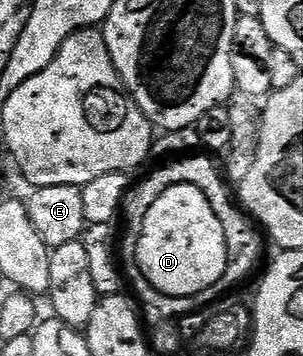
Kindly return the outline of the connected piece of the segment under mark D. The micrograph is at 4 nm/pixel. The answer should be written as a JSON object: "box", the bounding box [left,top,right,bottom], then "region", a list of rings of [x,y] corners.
{"box":[137,185,227,297],"region":[[[176,185],[155,203],[151,203],[151,211],[147,211],[147,219],[139,226],[139,243],[137,244],[137,268],[160,293],[169,297],[189,297],[199,295],[207,291],[227,271],[227,239],[224,237],[224,229],[219,223],[218,216],[211,207],[207,195],[199,191],[194,185]]]}

